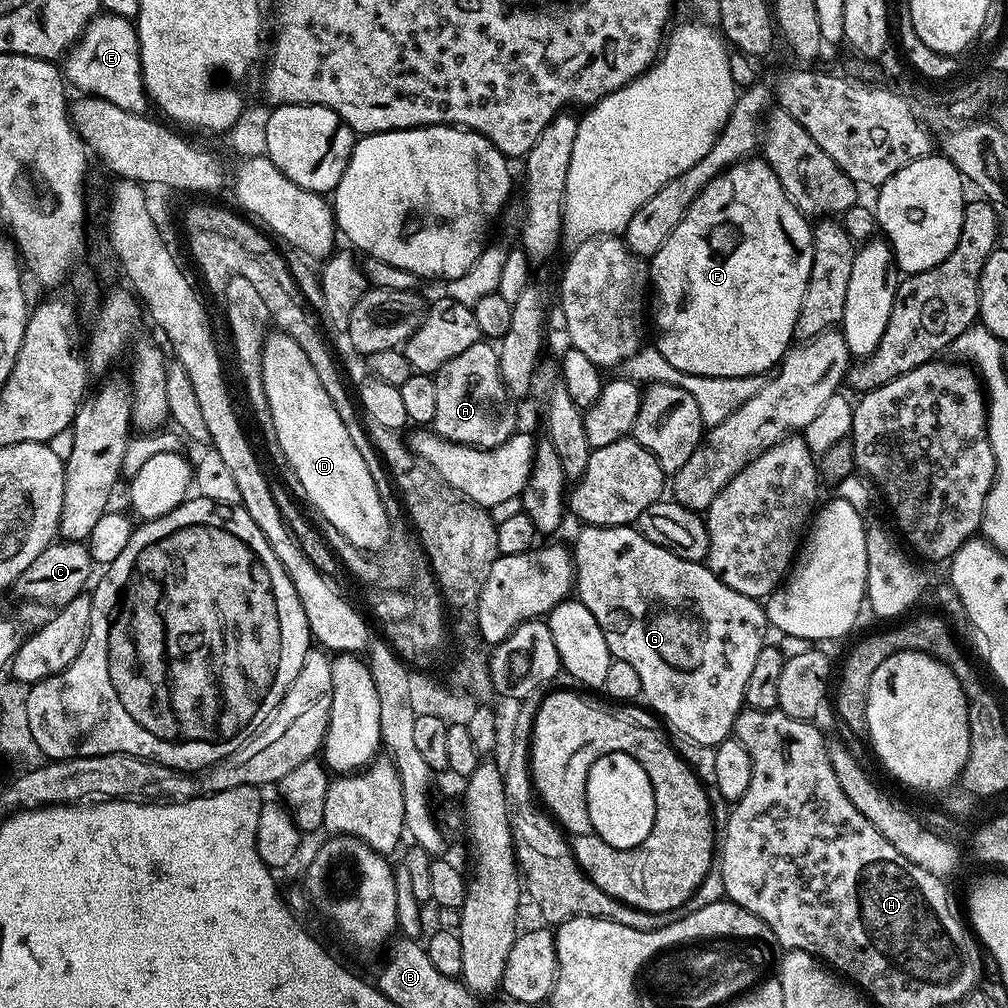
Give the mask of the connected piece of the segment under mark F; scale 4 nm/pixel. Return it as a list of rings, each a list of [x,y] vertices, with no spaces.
[[[749,158],[714,177],[701,190],[698,198],[686,210],[682,222],[674,226],[670,238],[662,242],[659,250],[650,257],[650,288],[656,292],[656,339],[654,344],[670,365],[690,375],[702,376],[754,376],[759,377],[767,368],[775,369],[784,359],[794,340],[796,319],[802,306],[802,298],[806,294],[806,282],[810,278],[812,265],[812,230],[809,217],[792,205],[792,201],[782,190],[774,170],[762,158]]]

